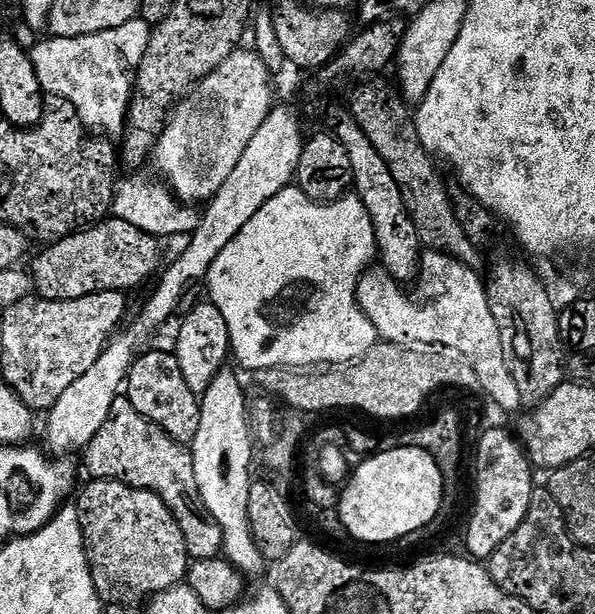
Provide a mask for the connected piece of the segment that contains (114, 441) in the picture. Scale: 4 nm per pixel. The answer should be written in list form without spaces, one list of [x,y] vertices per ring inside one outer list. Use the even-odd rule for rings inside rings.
[[[127,396],[114,399],[112,410],[101,430],[82,450],[82,465],[88,477],[97,481],[121,481],[135,489],[156,493],[170,507],[182,527],[188,556],[193,562],[215,561],[224,548],[224,532],[202,503],[194,475],[191,452],[172,440],[152,421],[147,421],[128,402]]]

